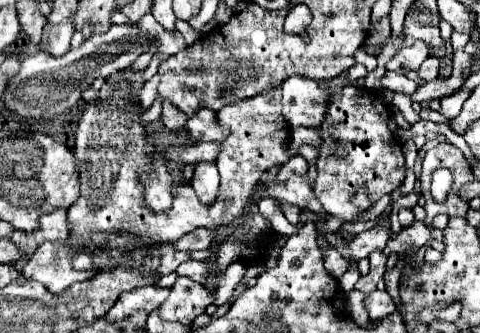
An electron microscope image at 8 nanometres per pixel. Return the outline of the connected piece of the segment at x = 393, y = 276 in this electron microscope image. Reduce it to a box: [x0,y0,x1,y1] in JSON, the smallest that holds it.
[384,255,404,310]

